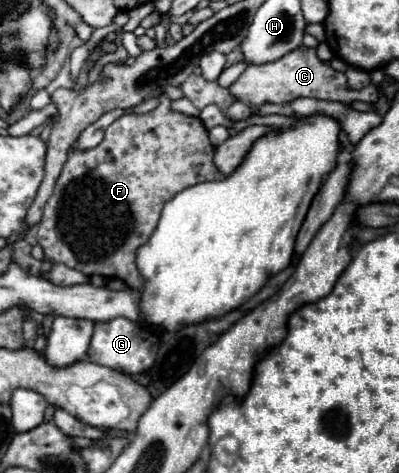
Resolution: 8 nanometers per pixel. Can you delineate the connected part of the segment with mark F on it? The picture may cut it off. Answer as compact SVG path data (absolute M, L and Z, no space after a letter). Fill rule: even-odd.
M160 95L160 103L146 115L122 115L104 133L100 145L80 151L70 149L68 161L56 179L54 193L44 207L42 221L38 223L38 245L44 249L46 259L52 263L64 263L84 275L102 275L122 279L130 289L142 287L142 277L136 269L136 249L144 245L158 225L160 211L168 199L196 183L214 181L224 177L214 165L214 145L208 139L208 131L198 117L188 117L170 111L170 99Z

